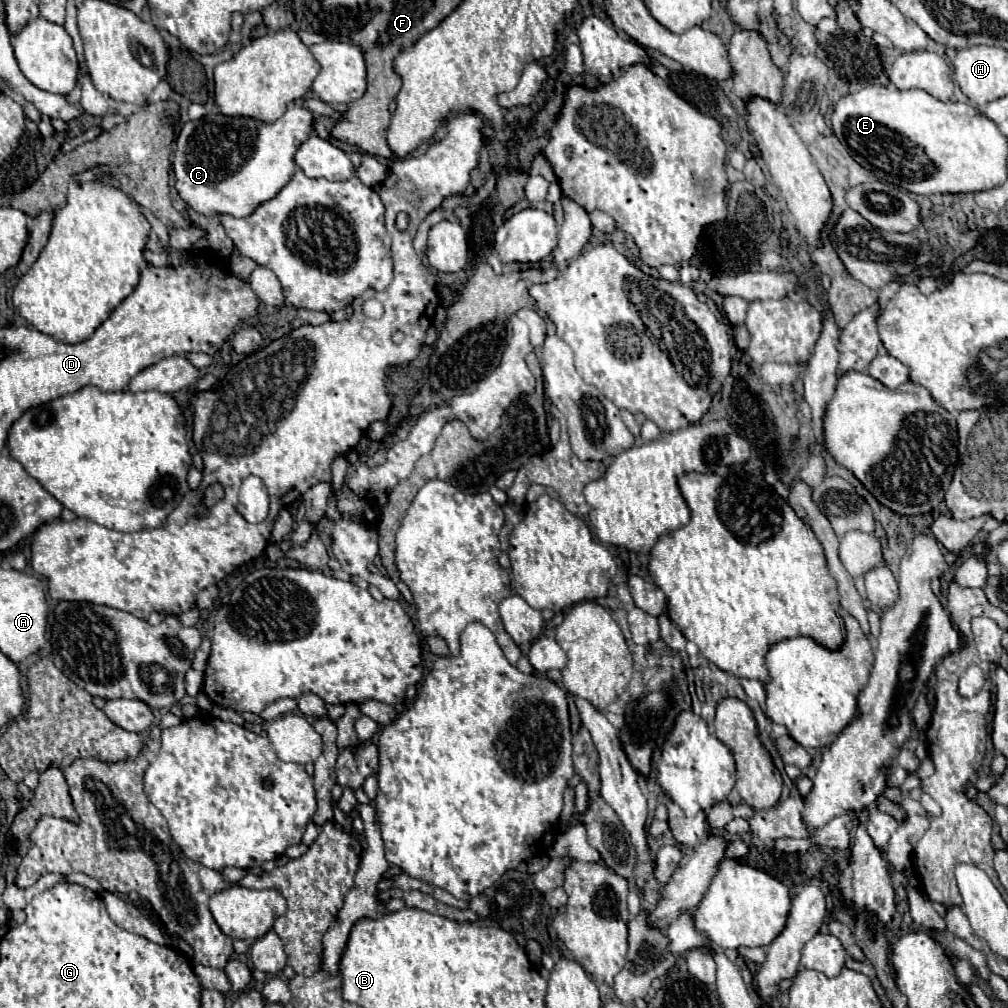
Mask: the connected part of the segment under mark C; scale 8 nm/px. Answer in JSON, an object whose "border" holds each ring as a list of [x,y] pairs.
{"border":[[[300,104],[290,106],[284,116],[280,116],[274,124],[264,124],[252,118],[228,118],[222,114],[208,114],[202,120],[194,120],[184,124],[174,150],[174,186],[180,198],[198,214],[216,216],[216,214],[232,214],[232,216],[250,216],[258,204],[272,200],[292,178],[296,164],[294,152],[312,132],[312,112]]]}

